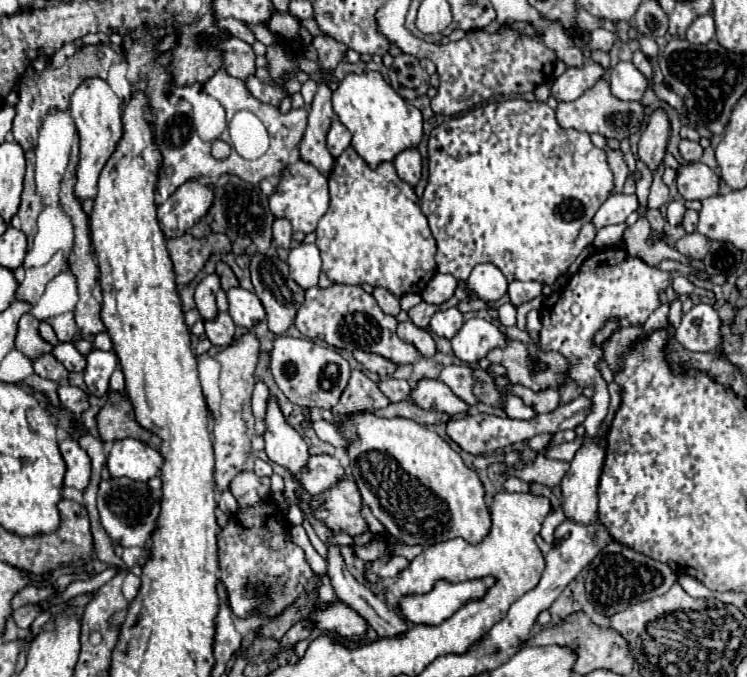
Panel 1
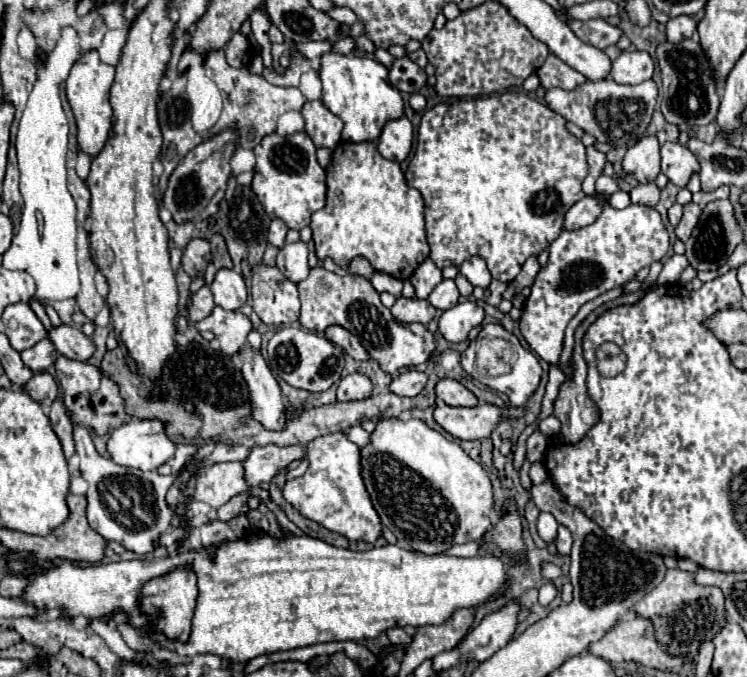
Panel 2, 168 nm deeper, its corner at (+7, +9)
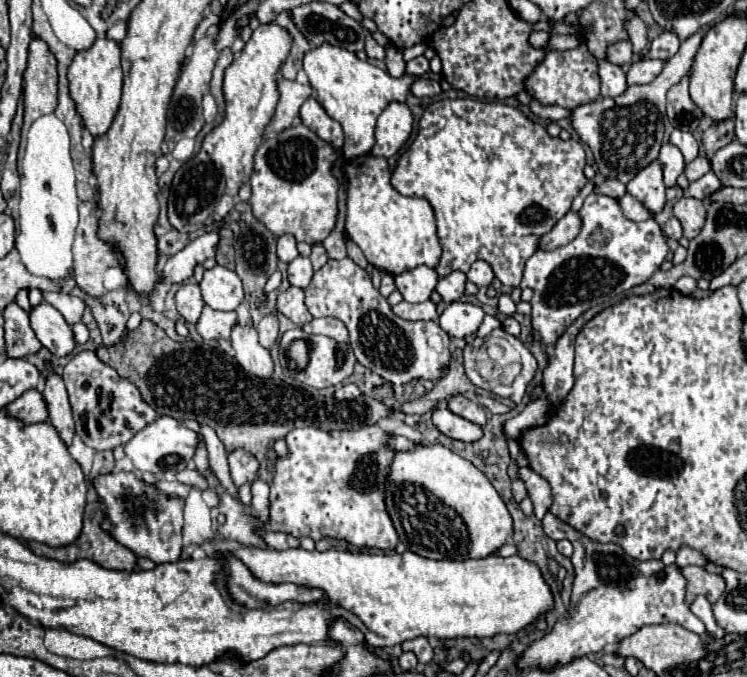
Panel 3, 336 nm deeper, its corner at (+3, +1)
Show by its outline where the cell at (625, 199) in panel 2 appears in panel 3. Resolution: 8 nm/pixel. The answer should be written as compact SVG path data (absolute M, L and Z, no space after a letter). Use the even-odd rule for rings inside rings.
M658 161L650 163L628 183L628 193L634 195L650 211L652 217L658 215L666 205L664 191L666 187L662 183L662 169Z

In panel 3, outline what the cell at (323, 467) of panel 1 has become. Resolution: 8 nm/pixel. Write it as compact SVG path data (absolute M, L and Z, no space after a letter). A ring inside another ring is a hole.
M230 451L228 465L230 465L230 477L236 487L240 487L244 483L252 483L256 479L258 461L248 451Z

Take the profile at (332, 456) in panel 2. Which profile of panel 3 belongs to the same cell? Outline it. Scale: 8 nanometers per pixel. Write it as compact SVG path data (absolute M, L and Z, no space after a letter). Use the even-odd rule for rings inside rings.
M378 425L360 427L358 431L300 427L286 435L286 445L288 455L276 459L274 477L270 483L270 531L282 531L294 537L310 537L314 541L324 537L344 539L356 547L376 547L382 551L392 551L396 547L398 535L384 503L388 467L392 465L396 451L390 449L390 435L386 431L382 431Z

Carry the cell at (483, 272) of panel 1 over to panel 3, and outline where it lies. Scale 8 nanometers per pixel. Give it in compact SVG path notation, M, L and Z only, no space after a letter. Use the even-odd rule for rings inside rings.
M482 259L474 261L470 271L466 273L468 275L468 281L472 281L476 287L484 287L484 285L490 285L492 279L494 279L494 271L488 263L484 263Z

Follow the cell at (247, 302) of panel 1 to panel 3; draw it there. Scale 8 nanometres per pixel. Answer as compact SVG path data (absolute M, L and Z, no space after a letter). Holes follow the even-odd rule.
M222 265L206 269L198 285L204 303L218 311L234 311L244 299L240 277Z

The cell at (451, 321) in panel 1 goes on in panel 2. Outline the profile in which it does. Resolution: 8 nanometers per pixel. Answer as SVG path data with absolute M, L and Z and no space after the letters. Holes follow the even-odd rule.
M444 279L428 297L428 301L432 303L432 307L440 309L440 311L446 311L448 307L456 305L460 299L460 293L456 289L456 283L452 279Z

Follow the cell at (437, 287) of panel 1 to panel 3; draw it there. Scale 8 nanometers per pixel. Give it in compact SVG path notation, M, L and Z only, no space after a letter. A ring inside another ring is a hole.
M416 267L412 271L404 271L394 275L396 289L402 293L404 301L408 303L422 303L430 299L430 293L436 289L438 273L430 267Z

